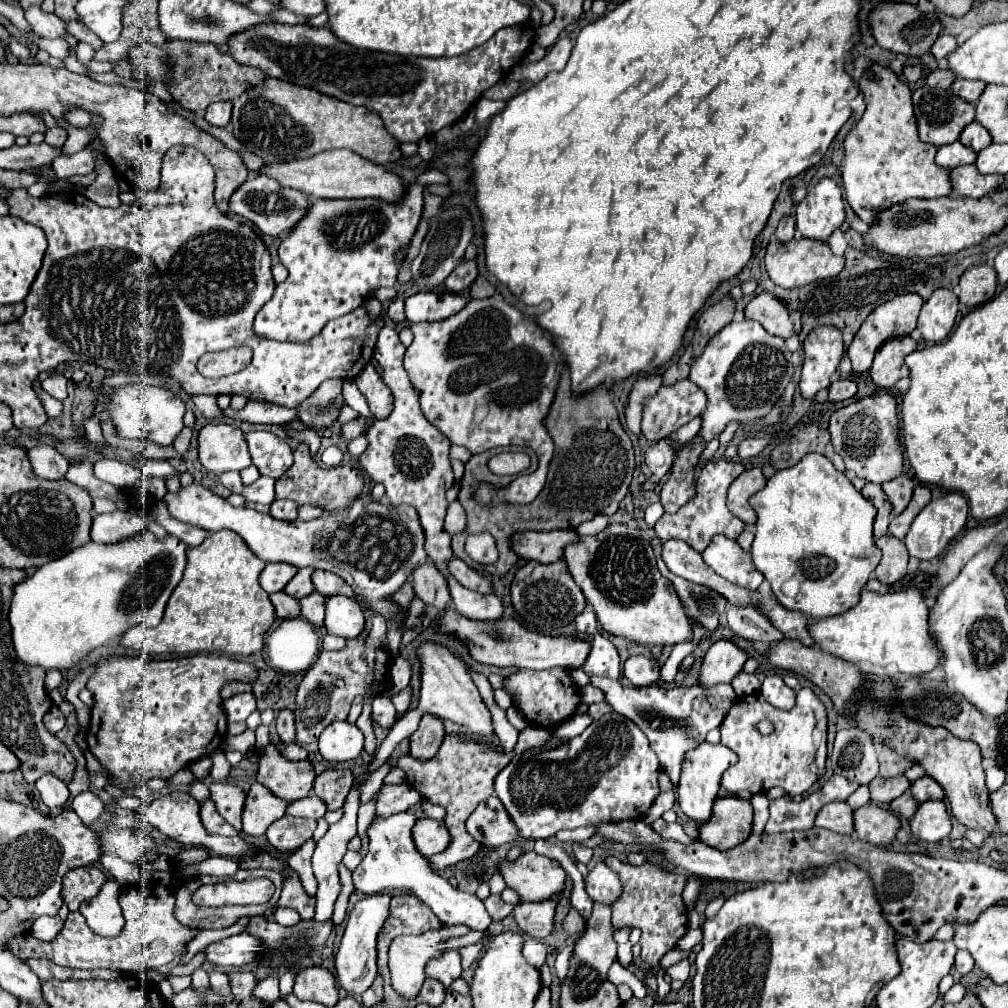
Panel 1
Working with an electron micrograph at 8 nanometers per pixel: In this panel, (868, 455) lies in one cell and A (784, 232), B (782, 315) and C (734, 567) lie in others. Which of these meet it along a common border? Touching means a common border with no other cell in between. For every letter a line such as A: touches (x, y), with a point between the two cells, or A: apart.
A: apart
B: apart
C: apart

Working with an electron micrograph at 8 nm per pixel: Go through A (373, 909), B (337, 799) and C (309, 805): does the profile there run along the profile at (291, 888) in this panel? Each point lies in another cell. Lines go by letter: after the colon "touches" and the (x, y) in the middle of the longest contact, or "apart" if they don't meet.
A: apart
B: apart
C: apart

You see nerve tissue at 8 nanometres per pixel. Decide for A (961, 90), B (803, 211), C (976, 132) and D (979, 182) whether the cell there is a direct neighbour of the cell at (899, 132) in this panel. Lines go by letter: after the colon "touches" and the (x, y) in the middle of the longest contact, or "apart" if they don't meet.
A: apart
B: touches (844, 196)
C: apart
D: touches (949, 182)

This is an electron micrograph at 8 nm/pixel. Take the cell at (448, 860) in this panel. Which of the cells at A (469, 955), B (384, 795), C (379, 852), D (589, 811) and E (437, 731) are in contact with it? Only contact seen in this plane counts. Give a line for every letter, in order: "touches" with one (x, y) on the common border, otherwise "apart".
A: apart
B: touches (415, 789)
C: touches (432, 866)
D: touches (498, 774)
E: touches (432, 757)

